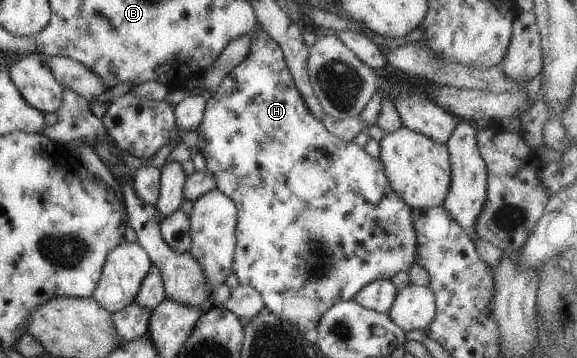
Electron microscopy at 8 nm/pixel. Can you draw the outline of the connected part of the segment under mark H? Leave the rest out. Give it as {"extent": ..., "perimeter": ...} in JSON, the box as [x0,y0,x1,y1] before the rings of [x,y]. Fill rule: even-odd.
{"extent":[196,30,417,335],"perimeter":[[[264,30],[253,36],[246,58],[243,58],[222,80],[220,86],[206,101],[202,122],[196,132],[196,147],[206,160],[207,171],[214,177],[216,189],[227,194],[237,206],[237,225],[233,273],[240,285],[250,285],[263,298],[263,303],[283,321],[297,326],[305,335],[315,333],[322,315],[337,302],[347,301],[369,282],[391,279],[400,271],[406,271],[415,262],[417,234],[415,233],[412,208],[392,190],[381,159],[371,157],[362,147],[345,142],[331,134],[307,107],[286,64],[281,46]]]}

